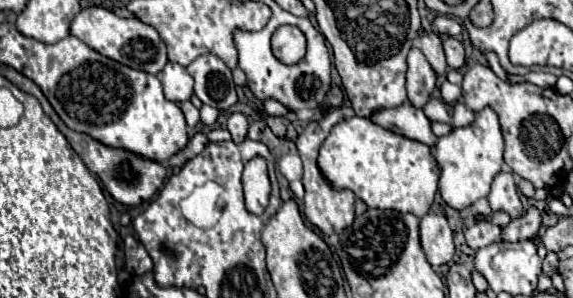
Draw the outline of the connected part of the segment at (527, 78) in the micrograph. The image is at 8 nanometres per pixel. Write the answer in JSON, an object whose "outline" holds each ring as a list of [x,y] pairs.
{"outline":[[[527,72],[523,76],[519,76],[519,74],[507,74],[507,78],[509,78],[511,84],[529,82],[529,84],[535,84],[535,86],[541,86],[541,88],[553,88],[555,80],[557,80],[557,76],[547,74],[547,72]]]}

